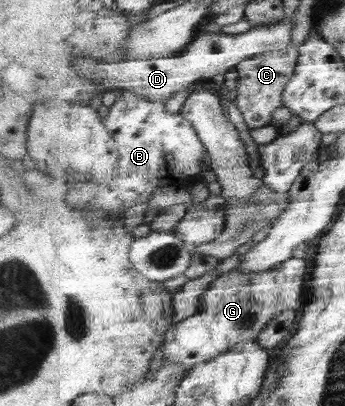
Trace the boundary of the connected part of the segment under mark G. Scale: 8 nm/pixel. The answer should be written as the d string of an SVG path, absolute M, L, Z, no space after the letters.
M293 257L274 270L258 275L243 269L222 274L201 296L199 312L183 322L174 323L164 334L162 360L168 364L180 362L185 377L196 364L217 358L242 342L256 340L280 312L294 312L303 306L305 280L310 277L310 270L311 262Z

